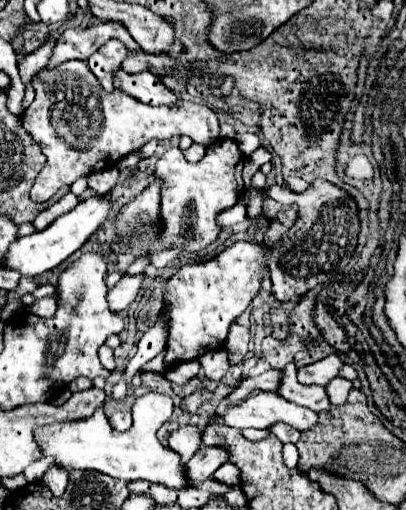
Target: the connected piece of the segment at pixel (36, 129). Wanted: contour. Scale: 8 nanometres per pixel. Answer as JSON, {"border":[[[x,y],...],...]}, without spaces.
{"border":[[[66,61],[54,71],[42,69],[32,83],[36,99],[20,119],[22,127],[46,155],[46,165],[30,191],[30,199],[38,203],[48,201],[62,185],[72,185],[80,177],[114,167],[124,155],[138,151],[152,139],[162,141],[188,135],[202,145],[218,139],[218,117],[206,105],[180,101],[170,107],[152,107],[118,95],[118,91],[106,93],[84,61]]]}

